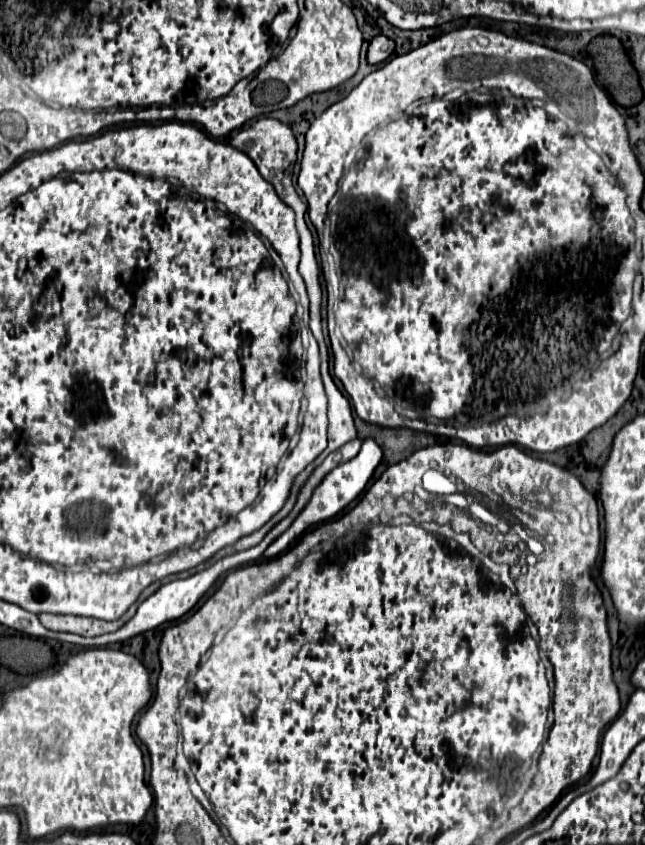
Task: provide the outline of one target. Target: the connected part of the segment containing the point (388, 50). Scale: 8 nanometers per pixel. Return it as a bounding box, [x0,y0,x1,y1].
[368,35,394,65]

